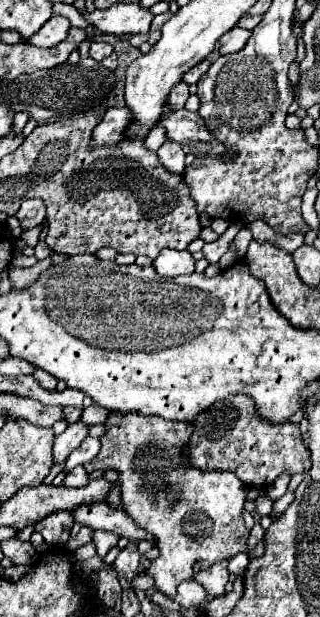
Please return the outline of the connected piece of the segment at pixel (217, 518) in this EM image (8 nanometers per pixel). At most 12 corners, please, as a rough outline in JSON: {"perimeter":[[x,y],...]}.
{"perimeter":[[110,413],[88,473],[118,471],[174,599],[196,561],[246,551],[230,471],[184,463],[192,423]]}

